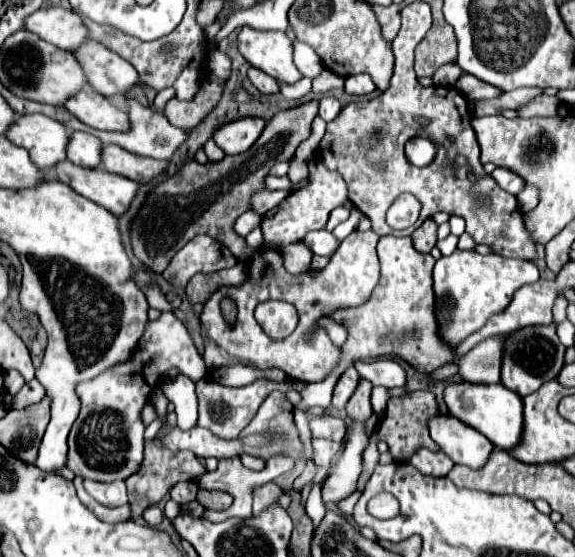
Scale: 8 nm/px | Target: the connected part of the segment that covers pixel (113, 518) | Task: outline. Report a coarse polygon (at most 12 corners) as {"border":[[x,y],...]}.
{"border":[[75,476],[79,500],[103,522],[115,524],[129,518],[129,506],[107,508],[83,488]]}

